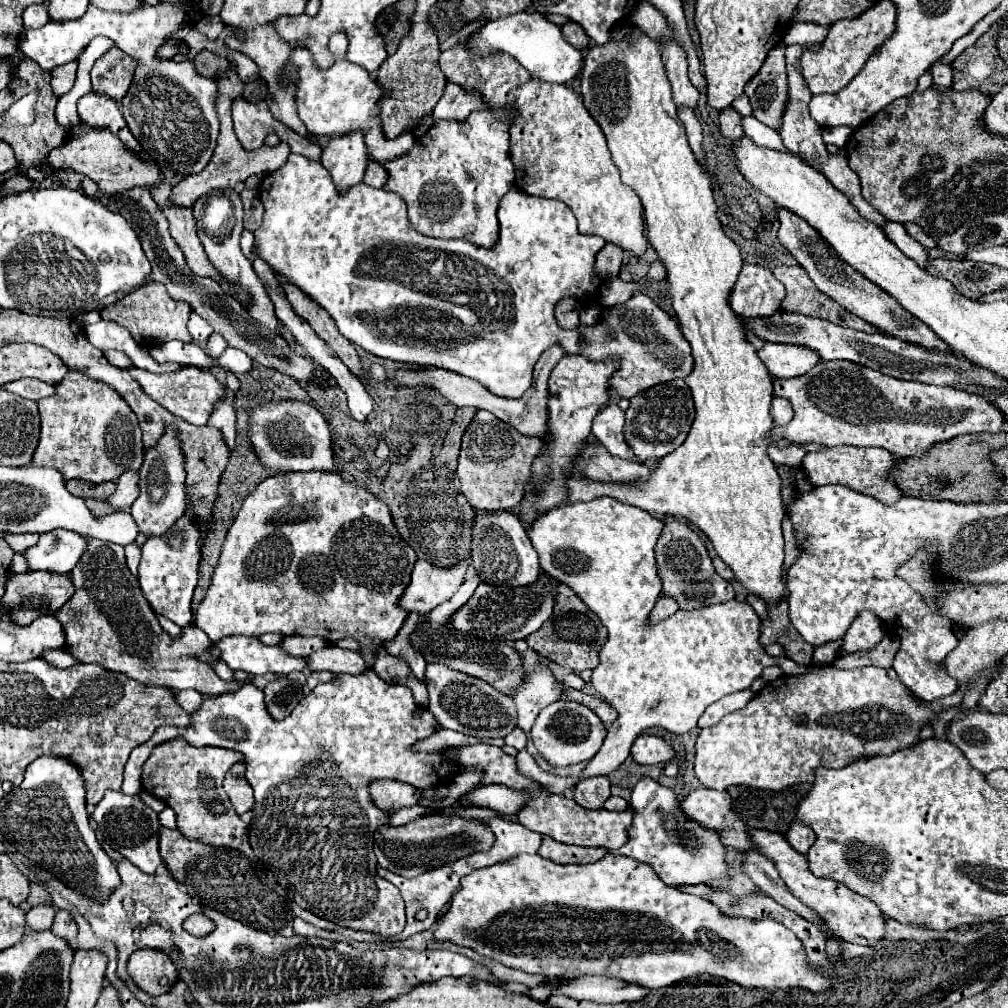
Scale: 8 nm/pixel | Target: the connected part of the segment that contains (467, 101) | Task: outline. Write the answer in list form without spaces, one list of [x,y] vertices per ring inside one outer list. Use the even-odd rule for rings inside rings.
[[[447,82],[443,98],[437,102],[431,118],[433,118],[433,124],[437,124],[441,120],[465,122],[471,112],[485,110],[485,108],[487,108],[487,102],[483,100],[483,96],[477,90],[471,92],[455,82]]]

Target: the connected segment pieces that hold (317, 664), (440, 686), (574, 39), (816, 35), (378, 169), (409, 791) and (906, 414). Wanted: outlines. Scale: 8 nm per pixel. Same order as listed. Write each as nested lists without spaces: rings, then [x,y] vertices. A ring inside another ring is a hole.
[[[325,646],[305,658],[309,672],[333,672],[333,674],[359,674],[367,666],[363,664],[359,652],[345,650],[339,646]]]
[[[427,664],[425,684],[429,690],[427,710],[435,716],[441,728],[459,730],[477,738],[503,738],[515,728],[513,700],[479,678],[449,670],[443,664]]]
[[[567,22],[565,26],[561,26],[561,32],[563,32],[563,38],[573,44],[575,48],[579,50],[585,50],[589,46],[589,36],[583,32],[581,24],[577,22]]]
[[[795,22],[787,30],[787,34],[783,36],[783,42],[785,44],[799,44],[799,46],[815,46],[815,44],[821,44],[825,40],[827,32],[829,32],[829,28],[819,26],[819,24]]]
[[[369,162],[367,164],[367,172],[365,172],[365,184],[375,186],[375,188],[383,188],[383,184],[387,182],[387,170],[383,170],[385,166],[379,162]]]
[[[373,780],[367,788],[379,810],[397,812],[405,806],[415,806],[419,800],[419,790],[401,780]]]
[[[847,360],[819,364],[805,376],[775,378],[773,386],[777,396],[791,400],[795,418],[785,428],[771,430],[767,452],[775,464],[793,468],[799,468],[807,442],[821,446],[879,446],[897,458],[921,458],[931,446],[959,434],[997,434],[1005,426],[1005,414],[981,394],[899,380]],[[779,440],[789,440],[791,444],[779,448]]]

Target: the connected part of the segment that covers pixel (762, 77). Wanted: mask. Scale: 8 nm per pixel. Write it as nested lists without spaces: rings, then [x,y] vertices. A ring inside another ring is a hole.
[[[777,44],[765,58],[761,70],[747,82],[745,94],[751,100],[753,116],[779,130],[783,108],[787,102],[787,72],[785,72],[785,44]]]

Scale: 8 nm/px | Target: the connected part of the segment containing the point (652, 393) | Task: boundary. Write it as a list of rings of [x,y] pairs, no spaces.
[[[671,380],[657,384],[631,400],[631,406],[625,412],[625,436],[639,460],[663,458],[685,442],[693,420],[695,408],[691,390],[683,380]]]

